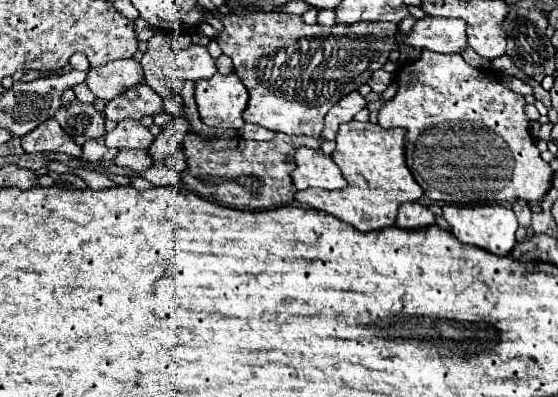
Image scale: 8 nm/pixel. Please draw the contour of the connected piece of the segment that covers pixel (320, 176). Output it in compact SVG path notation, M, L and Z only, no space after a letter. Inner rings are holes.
M300 146L294 152L294 160L296 168L292 172L292 182L298 190L310 186L320 190L334 190L346 186L342 172L334 164L330 154L324 154L322 150L314 150L308 146Z

